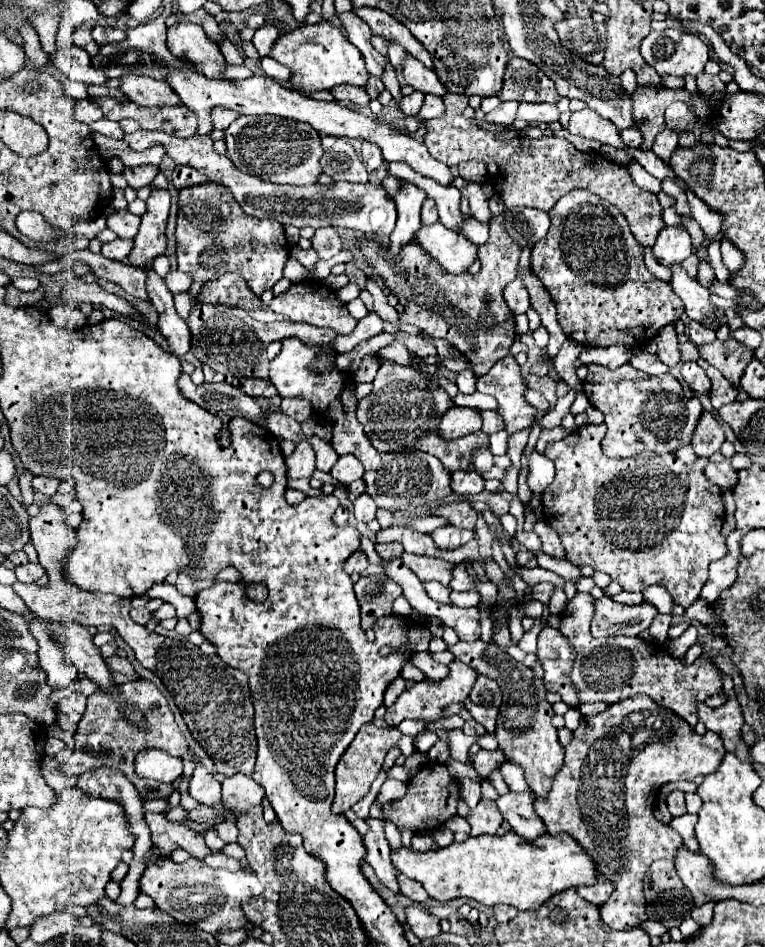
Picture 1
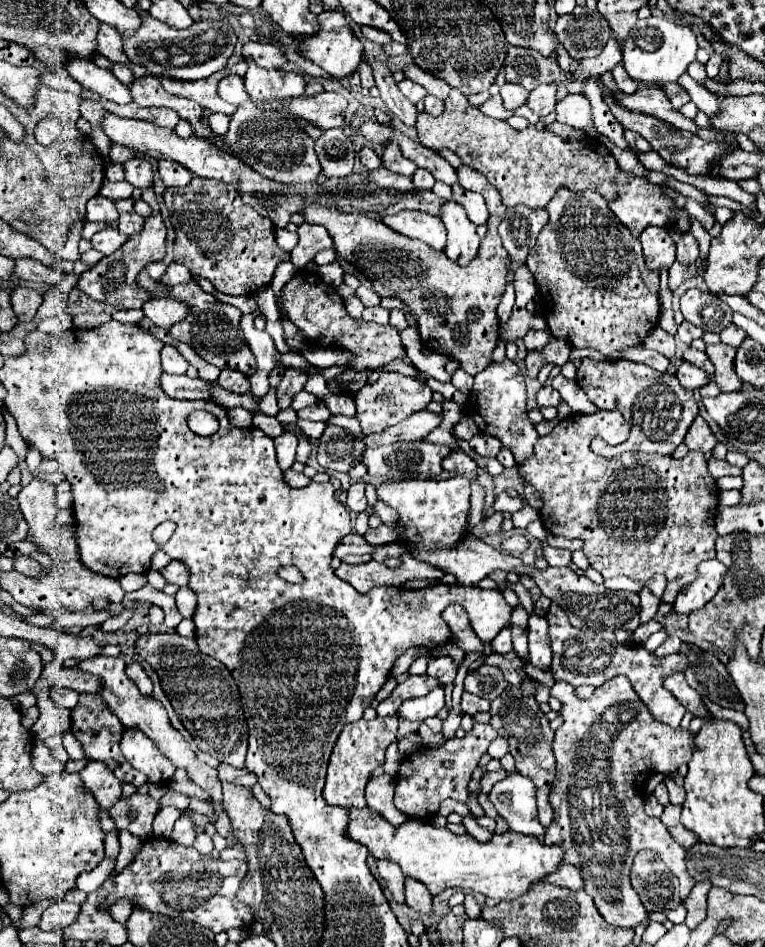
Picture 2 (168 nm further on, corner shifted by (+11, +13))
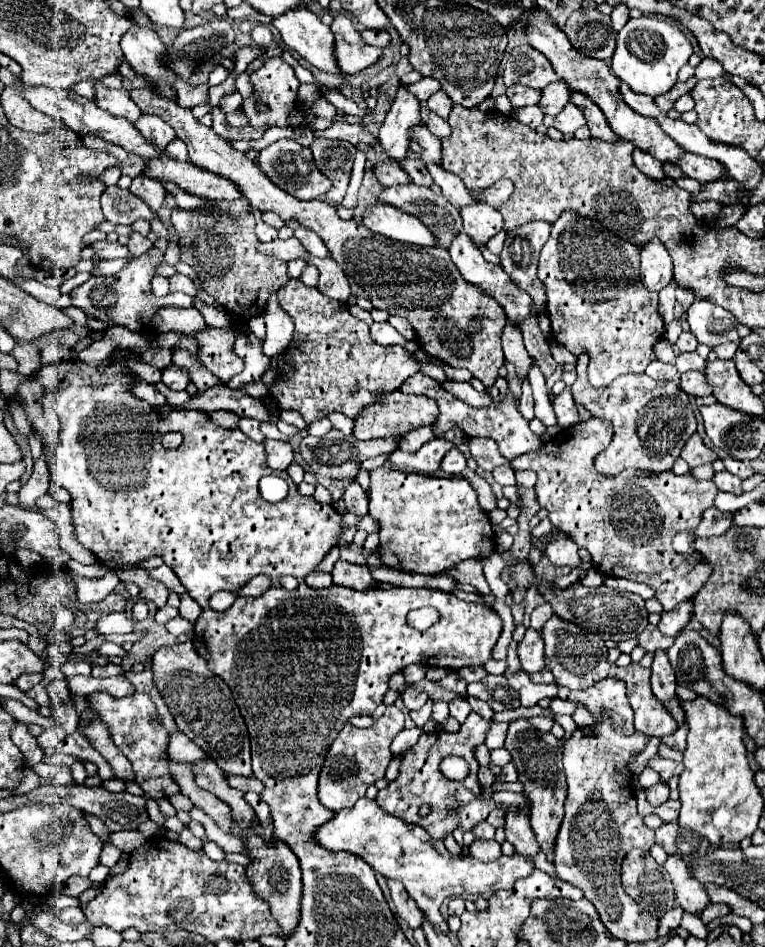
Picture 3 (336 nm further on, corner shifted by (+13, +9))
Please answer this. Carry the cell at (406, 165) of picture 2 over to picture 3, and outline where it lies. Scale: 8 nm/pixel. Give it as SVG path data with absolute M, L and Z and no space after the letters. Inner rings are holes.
M400 87L378 133L378 143L392 161L406 159L408 133L414 123L420 123L420 103L414 95L408 95L408 91Z

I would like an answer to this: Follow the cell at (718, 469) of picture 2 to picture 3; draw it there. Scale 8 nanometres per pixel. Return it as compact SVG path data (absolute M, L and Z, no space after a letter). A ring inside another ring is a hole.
M720 471L712 477L712 481L716 483L716 487L720 491L728 491L728 493L742 493L742 481L736 475L730 475L728 471Z

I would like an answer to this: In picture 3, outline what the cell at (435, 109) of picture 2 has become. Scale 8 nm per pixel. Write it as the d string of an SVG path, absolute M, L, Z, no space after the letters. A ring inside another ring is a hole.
M430 113L430 115L428 115L428 121L426 121L426 127L428 127L436 137L440 137L440 139L450 135L450 125L448 125L446 119L442 119L440 115Z

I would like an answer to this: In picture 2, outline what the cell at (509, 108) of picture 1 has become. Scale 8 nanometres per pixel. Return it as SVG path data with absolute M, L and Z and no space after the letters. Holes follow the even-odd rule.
M506 83L502 89L500 89L500 95L502 95L502 101L504 101L504 107L506 109L518 109L526 103L528 99L528 91L520 85L514 85L514 83Z

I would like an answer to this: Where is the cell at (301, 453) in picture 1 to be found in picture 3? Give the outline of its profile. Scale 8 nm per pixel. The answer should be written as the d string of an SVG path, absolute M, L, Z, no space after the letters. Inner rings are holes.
M266 439L264 441L266 453L268 453L268 465L276 471L284 471L288 469L288 465L294 459L294 449L290 443L284 441L274 441L274 439Z

